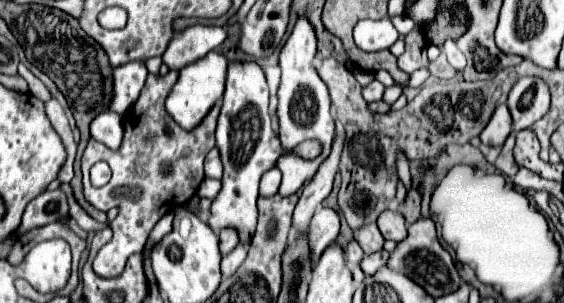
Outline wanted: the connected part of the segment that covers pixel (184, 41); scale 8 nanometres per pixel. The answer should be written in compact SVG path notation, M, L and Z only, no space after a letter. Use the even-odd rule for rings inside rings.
M191 26L183 32L175 32L173 40L169 42L169 50L163 54L163 62L171 70L181 70L193 60L203 58L211 50L217 50L227 38L225 28L215 28L215 26Z

